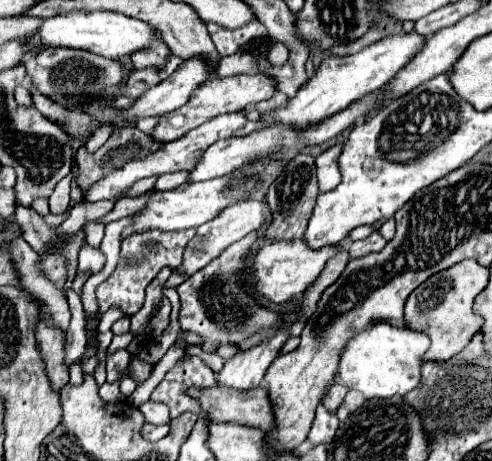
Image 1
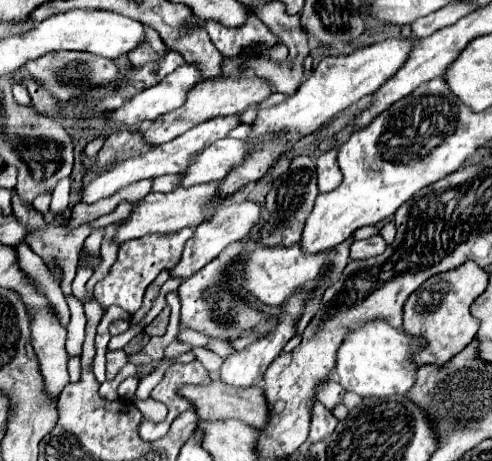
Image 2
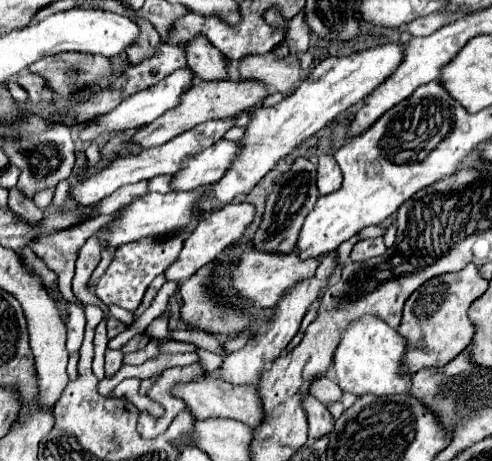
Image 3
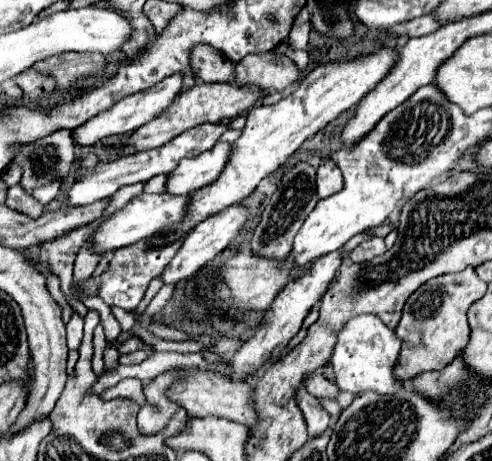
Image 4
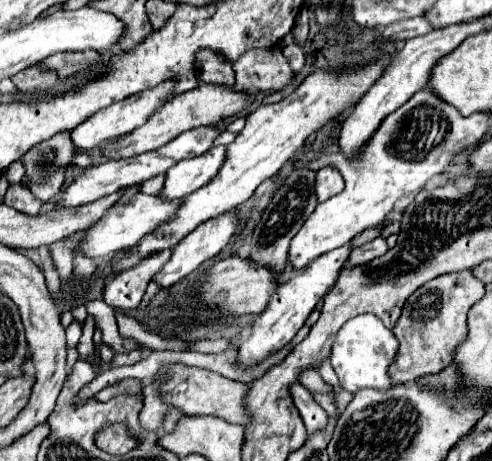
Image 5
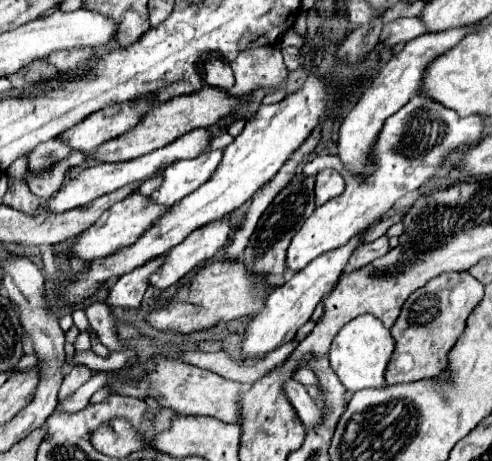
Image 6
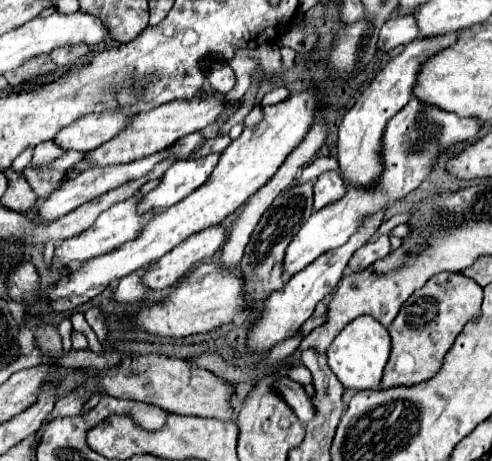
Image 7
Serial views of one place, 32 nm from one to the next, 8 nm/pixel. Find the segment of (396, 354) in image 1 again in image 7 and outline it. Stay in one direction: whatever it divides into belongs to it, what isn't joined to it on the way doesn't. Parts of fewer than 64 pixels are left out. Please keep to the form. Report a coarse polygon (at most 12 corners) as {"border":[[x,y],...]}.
{"border":[[358,316],[328,346],[342,386],[380,386],[388,330]]}

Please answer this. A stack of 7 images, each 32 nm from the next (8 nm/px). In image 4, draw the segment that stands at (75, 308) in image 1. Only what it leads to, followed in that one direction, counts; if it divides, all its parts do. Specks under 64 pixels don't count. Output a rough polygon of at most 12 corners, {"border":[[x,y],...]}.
{"border":[[72,314],[66,326],[68,348],[76,350],[82,340],[82,318]]}

